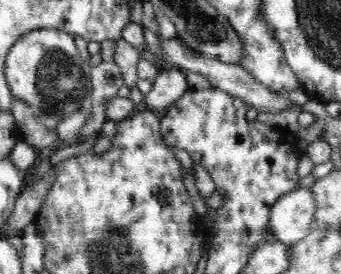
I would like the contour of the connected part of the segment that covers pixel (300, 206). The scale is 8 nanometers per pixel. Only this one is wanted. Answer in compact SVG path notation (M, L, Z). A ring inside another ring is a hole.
M300 187L284 193L270 209L268 228L276 241L293 244L310 233L316 200L312 188Z

